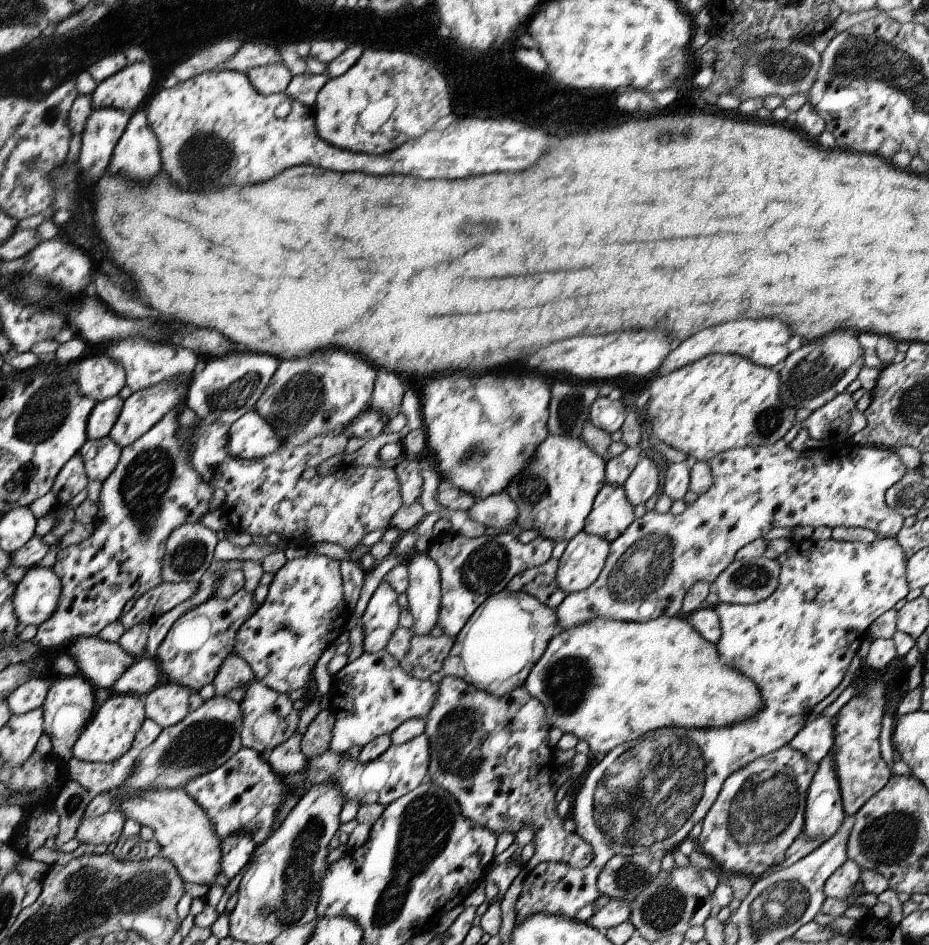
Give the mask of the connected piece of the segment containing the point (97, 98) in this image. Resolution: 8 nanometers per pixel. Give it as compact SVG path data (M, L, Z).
M146 62L126 65L120 72L97 84L92 95L92 108L114 108L133 112L150 96L154 70Z

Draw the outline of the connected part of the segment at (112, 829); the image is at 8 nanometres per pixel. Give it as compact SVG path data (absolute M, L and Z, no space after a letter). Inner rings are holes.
M110 809L96 818L82 818L75 837L81 844L92 847L112 844L120 839L126 818L124 812L116 809Z

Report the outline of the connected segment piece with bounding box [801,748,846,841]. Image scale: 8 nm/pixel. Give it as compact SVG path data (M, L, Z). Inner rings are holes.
M834 748L818 764L806 793L805 827L801 836L806 840L832 838L845 820L840 784L834 770Z

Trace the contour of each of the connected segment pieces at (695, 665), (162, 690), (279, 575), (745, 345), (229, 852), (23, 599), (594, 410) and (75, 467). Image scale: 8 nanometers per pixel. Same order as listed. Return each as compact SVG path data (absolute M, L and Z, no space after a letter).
M662 616L645 623L596 618L561 630L530 669L524 686L532 698L544 705L551 727L586 740L596 754L608 754L616 746L659 728L700 730L734 726L764 708L758 686L723 662L716 644L708 642L685 616Z
M163 681L142 698L146 703L147 719L152 719L162 728L175 726L190 712L188 698L192 690L184 685Z
M311 549L303 558L286 561L286 564L275 573L269 584L268 594L246 623L239 628L234 654L242 657L252 668L258 682L280 694L289 695L294 690L302 690L308 686L314 664L322 656L322 652L334 644L346 628L352 610L344 602L344 581L339 560L320 555Z
M774 318L774 320L736 320L736 322L725 322L713 326L712 328L706 328L701 330L681 343L675 345L670 354L666 356L666 360L662 362L659 372L668 374L686 366L692 364L705 356L711 354L737 354L742 358L748 358L750 362L757 364L758 366L765 366L778 368L786 360L786 356L790 354L790 350L786 348L786 342L792 338L792 330L788 324L784 324L782 320Z
M240 832L223 840L223 871L226 878L234 878L252 858L256 844L250 834Z
M36 564L28 569L12 596L21 627L38 627L47 622L59 606L60 592L63 583L52 568Z
M598 397L590 406L589 421L596 428L608 433L620 430L627 417L627 408L618 400L608 397Z
M79 454L74 455L68 460L63 470L59 472L58 478L55 479L51 490L58 497L59 504L65 505L84 490L89 483L88 476L85 472L85 466Z

